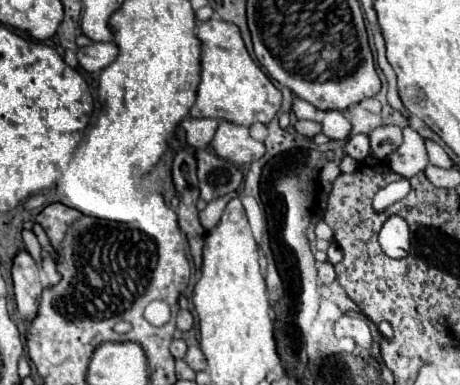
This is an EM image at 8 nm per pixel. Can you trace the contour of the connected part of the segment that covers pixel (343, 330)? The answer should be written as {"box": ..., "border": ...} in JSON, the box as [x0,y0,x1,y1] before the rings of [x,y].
{"box":[334,315,372,349],"border":[[[342,315],[334,323],[334,333],[336,333],[336,337],[352,337],[364,349],[368,349],[372,343],[372,329],[368,327],[366,321],[356,319],[356,317]]]}

